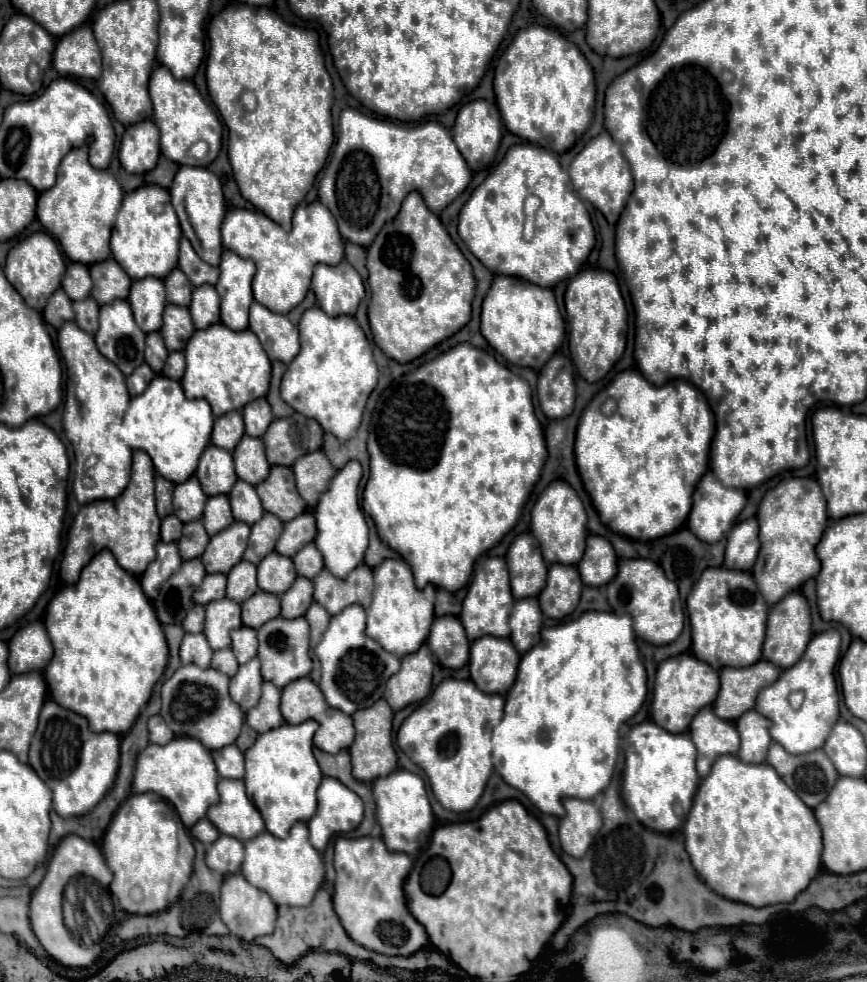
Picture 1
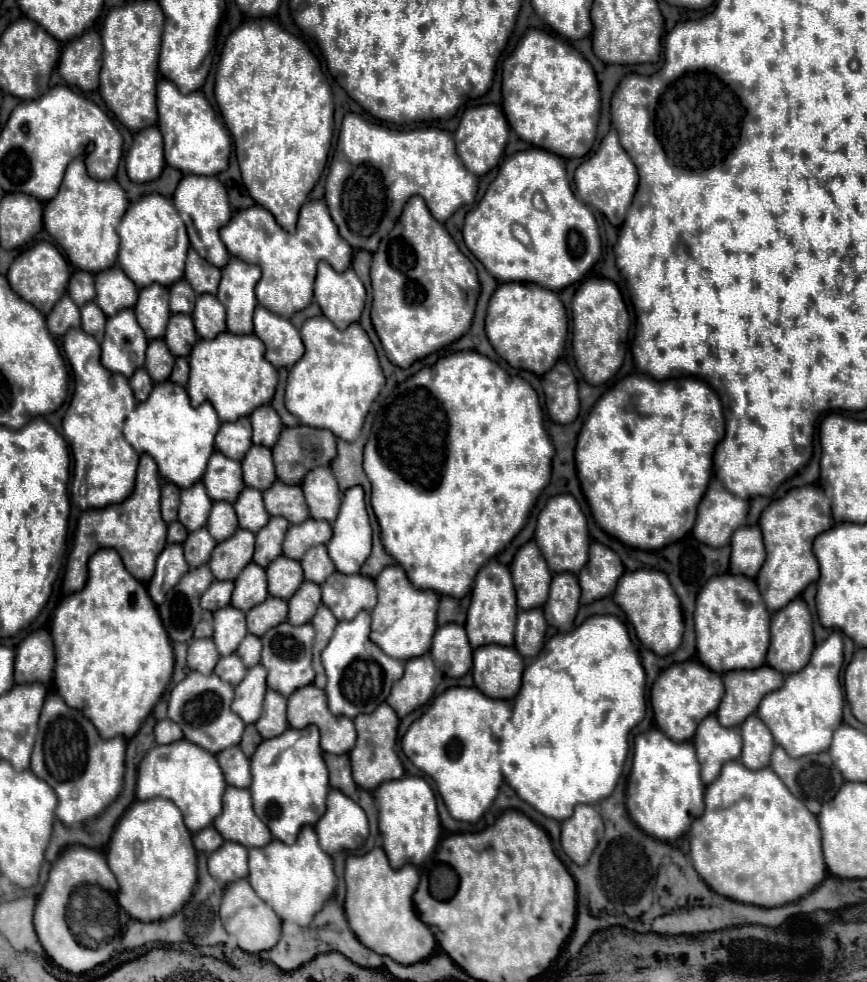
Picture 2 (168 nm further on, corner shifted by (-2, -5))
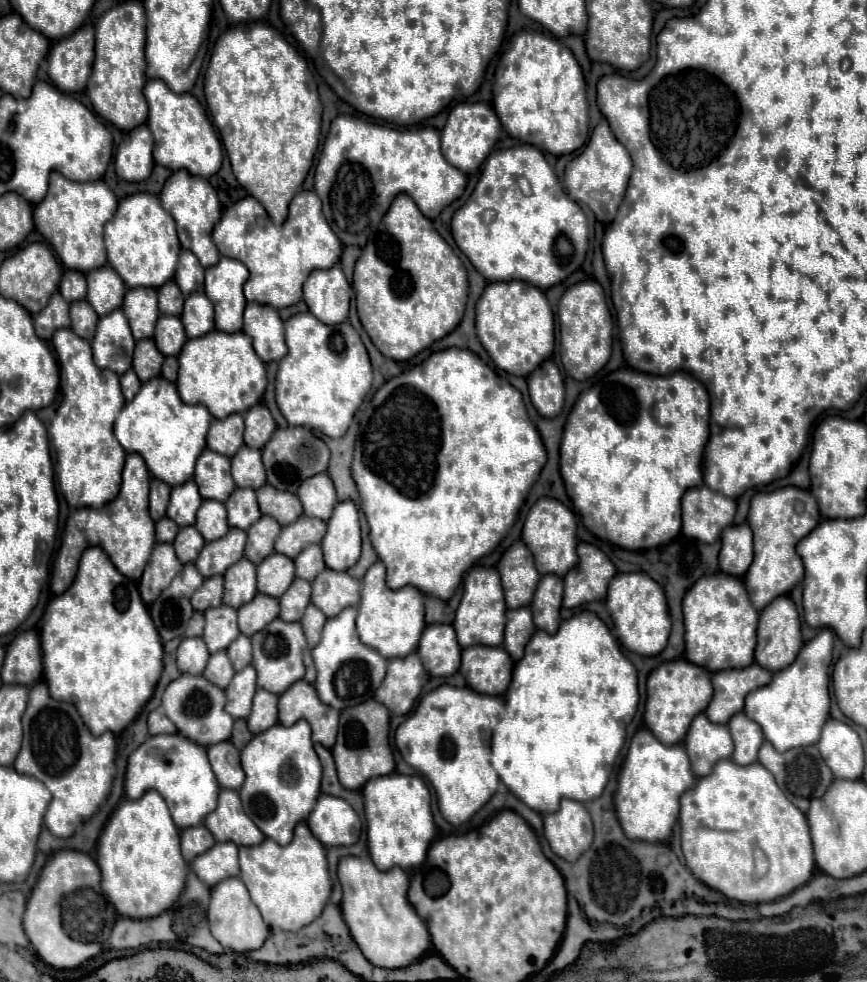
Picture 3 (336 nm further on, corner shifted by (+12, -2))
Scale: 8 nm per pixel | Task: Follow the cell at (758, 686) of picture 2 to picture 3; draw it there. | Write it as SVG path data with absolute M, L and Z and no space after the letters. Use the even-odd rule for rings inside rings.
M758 663L744 669L724 669L712 675L714 697L706 709L706 717L714 723L728 723L734 713L744 709L744 699L750 691L768 685L772 673Z

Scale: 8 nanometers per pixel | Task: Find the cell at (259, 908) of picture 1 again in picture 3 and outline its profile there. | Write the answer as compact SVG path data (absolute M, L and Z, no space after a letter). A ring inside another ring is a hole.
M230 877L226 881L220 881L216 887L212 887L208 923L210 923L212 935L218 939L218 943L236 953L260 949L262 943L270 935L270 927L262 921L262 915L260 915L258 907L252 903L246 885L238 877Z

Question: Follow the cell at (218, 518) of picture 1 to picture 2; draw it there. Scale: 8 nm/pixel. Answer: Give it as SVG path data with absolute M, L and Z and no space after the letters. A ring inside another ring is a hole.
M214 502L212 512L208 516L208 522L206 522L206 528L216 542L232 536L232 532L236 532L236 528L238 528L234 506L224 504L224 502Z

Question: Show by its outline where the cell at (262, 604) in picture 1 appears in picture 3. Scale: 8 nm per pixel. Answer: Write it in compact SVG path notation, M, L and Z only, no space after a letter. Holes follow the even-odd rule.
M258 593L254 597L254 601L242 605L238 609L238 625L240 625L240 631L250 637L250 635L262 631L270 621L274 621L278 617L278 613L280 613L278 599Z

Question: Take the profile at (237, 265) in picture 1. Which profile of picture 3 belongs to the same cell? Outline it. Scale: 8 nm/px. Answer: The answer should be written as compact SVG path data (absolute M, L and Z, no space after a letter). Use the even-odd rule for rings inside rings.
M222 257L218 265L206 269L206 295L216 307L218 331L242 331L242 313L246 307L242 285L248 275L250 273L244 263L228 257Z

